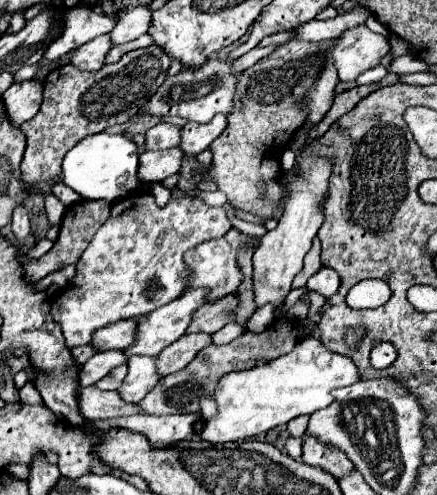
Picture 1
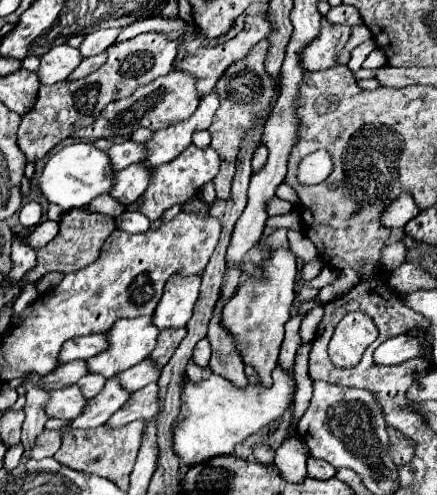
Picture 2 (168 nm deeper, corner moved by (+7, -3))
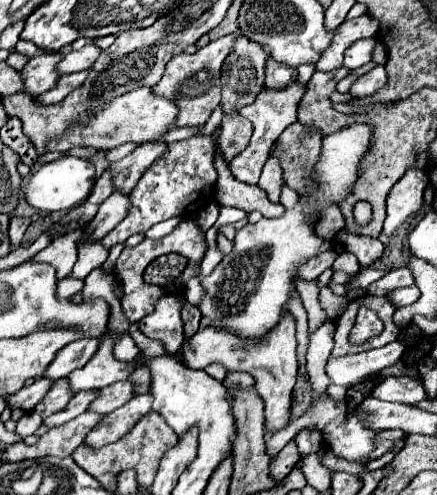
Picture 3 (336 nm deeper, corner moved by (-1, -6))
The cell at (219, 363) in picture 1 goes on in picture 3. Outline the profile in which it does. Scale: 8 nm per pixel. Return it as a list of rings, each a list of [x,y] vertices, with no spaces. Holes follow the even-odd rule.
[[[150,394],[134,396],[128,404],[124,404],[118,410],[106,414],[88,432],[84,444],[88,444],[88,448],[96,450],[96,448],[102,448],[104,444],[112,444],[112,442],[120,440],[150,410],[150,402],[152,402],[152,396]]]

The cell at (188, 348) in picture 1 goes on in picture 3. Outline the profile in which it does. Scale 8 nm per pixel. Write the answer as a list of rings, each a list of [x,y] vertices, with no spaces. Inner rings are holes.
[[[126,380],[124,382],[114,382],[114,384],[110,384],[110,386],[100,390],[96,402],[92,402],[88,406],[88,410],[96,412],[96,414],[110,414],[112,410],[116,410],[122,404],[126,404],[132,396],[134,394],[132,394],[130,382],[126,382]]]

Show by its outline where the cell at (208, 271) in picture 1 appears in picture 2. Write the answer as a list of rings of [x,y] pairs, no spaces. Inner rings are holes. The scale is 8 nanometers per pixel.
[[[202,273],[196,275],[174,275],[168,279],[164,295],[154,311],[154,323],[158,329],[166,327],[184,327],[192,313],[194,305],[200,297]]]

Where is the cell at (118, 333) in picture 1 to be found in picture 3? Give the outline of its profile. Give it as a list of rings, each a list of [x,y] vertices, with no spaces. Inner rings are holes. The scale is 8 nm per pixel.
[[[82,338],[82,340],[74,340],[70,344],[66,344],[64,348],[58,350],[56,358],[52,360],[52,364],[46,368],[44,376],[46,378],[66,378],[70,372],[74,372],[76,368],[82,368],[90,358],[92,354],[96,354],[98,350],[98,344],[96,340],[90,340],[90,338]]]

